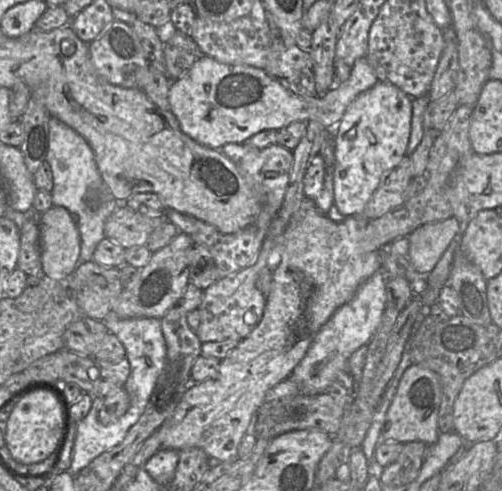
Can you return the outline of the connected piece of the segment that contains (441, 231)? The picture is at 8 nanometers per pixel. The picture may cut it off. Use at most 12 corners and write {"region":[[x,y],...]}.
{"region":[[455,217],[409,236],[408,258],[423,276],[462,230]]}

